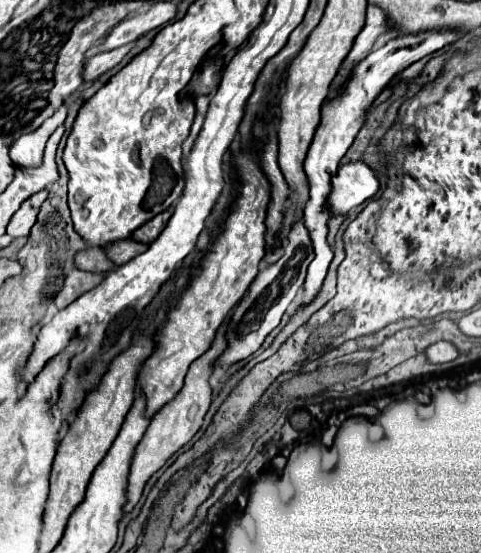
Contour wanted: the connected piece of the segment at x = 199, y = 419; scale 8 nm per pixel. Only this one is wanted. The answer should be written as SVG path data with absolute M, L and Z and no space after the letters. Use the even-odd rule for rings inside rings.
M223 326L221 330L217 332L215 340L213 340L213 346L211 350L207 350L207 354L203 354L203 358L199 358L199 362L193 362L191 364L191 370L187 372L187 378L185 378L185 384L183 384L183 390L175 396L175 402L169 402L169 406L165 406L149 424L147 432L143 434L141 442L137 444L135 452L133 452L133 458L131 458L131 466L129 466L129 476L127 476L127 502L123 506L123 514L129 514L141 494L143 494L143 488L147 484L147 480L175 454L179 452L193 436L195 432L201 428L203 424L203 418L209 410L209 404L211 404L211 386L209 386L209 376L211 376L211 362L215 362L215 354L223 354Z

